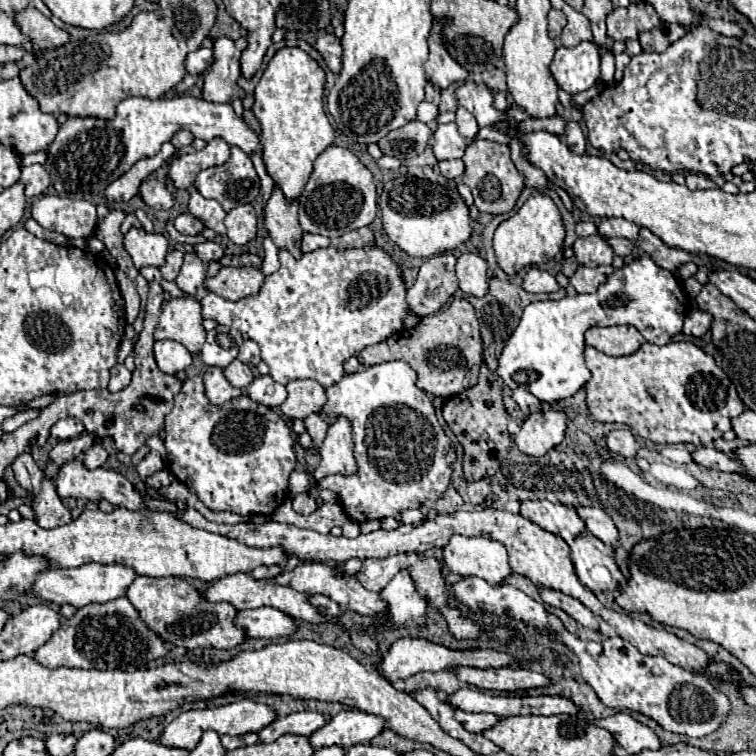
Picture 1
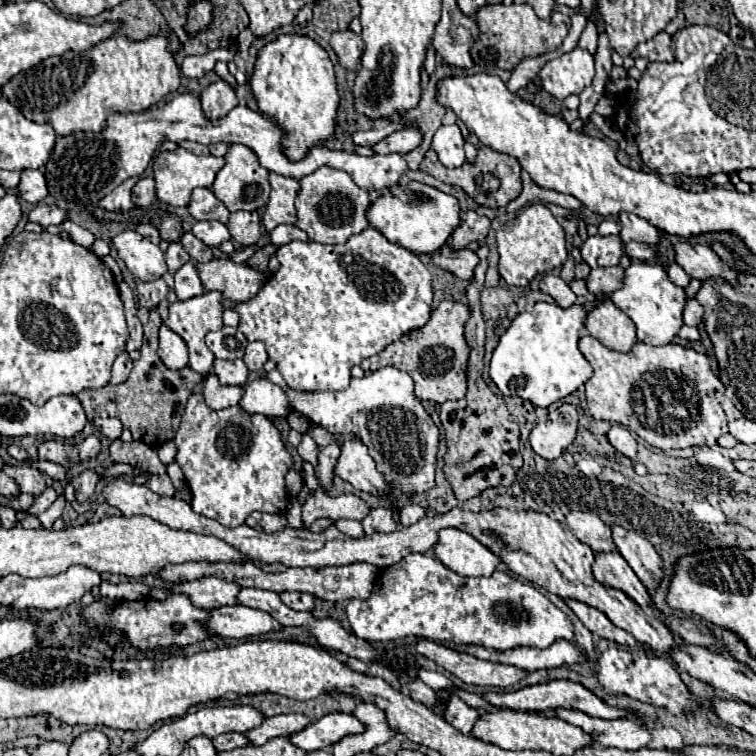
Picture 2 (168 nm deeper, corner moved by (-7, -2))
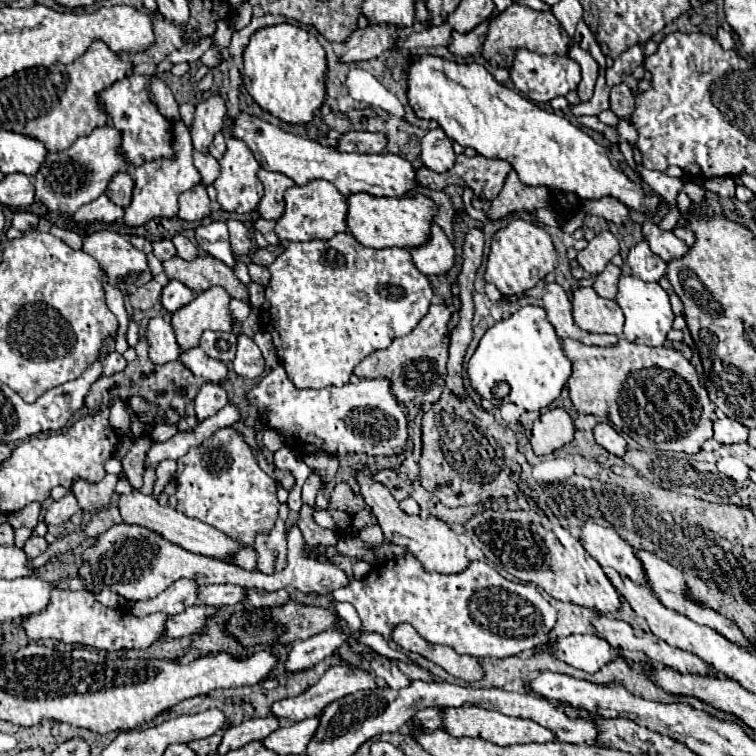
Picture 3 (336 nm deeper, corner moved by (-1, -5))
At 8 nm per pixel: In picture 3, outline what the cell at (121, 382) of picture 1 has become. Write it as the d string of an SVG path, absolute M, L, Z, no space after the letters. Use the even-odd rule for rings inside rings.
M109 352L103 360L103 376L113 376L123 372L127 366L127 360L119 352Z

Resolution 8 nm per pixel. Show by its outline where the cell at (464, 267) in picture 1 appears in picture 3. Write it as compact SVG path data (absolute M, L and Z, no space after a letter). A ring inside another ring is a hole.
M437 224L431 226L431 240L419 248L413 248L411 256L413 264L427 276L447 274L455 266L455 248Z

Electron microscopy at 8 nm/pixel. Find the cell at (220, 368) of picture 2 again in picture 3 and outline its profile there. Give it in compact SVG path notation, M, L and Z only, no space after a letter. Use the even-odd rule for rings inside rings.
M191 348L187 352L181 352L179 358L197 378L203 378L205 382L221 382L227 378L227 366L221 364L221 360L209 358L201 348Z

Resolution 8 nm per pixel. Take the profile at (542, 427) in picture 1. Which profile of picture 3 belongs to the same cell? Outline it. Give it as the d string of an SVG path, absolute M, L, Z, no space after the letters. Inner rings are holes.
M563 408L543 410L533 424L531 446L537 456L551 454L573 440L573 422Z

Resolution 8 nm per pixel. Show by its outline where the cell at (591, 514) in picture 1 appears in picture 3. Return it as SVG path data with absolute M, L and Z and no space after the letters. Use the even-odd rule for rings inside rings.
M637 550L635 556L637 556L639 562L643 564L643 570L645 570L645 578L647 578L649 590L657 596L657 600L659 600L663 606L667 606L669 610L675 610L675 612L687 616L689 620L693 620L693 622L697 622L697 624L701 624L701 626L713 628L715 632L723 634L727 640L733 640L735 644L739 644L739 646L743 646L743 648L747 648L747 650L753 650L753 648L747 644L747 640L743 638L741 630L739 630L731 620L727 620L725 616L721 616L721 614L717 614L717 612L713 612L713 610L707 610L707 608L703 608L703 606L691 602L689 598L685 598L685 588L687 588L687 586L685 586L685 580L683 580L681 570L673 568L669 562L657 558L653 552L647 552L647 550Z

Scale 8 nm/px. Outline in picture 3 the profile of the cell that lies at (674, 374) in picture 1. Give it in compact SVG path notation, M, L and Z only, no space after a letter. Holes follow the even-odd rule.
M623 336L613 346L587 346L583 342L561 340L567 358L573 362L573 374L567 382L571 402L579 414L607 418L617 430L629 434L641 448L673 450L697 454L705 440L713 436L713 422L719 418L719 408L709 400L707 390L699 382L695 366L673 348L649 348L627 342Z

